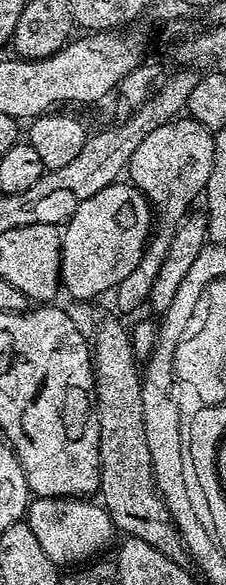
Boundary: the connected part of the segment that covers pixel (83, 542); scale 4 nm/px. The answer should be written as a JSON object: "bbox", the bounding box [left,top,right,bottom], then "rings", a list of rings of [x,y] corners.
{"bbox":[25,497,113,569],"rings":[[[35,497],[30,500],[25,521],[29,529],[33,529],[33,537],[37,537],[45,557],[49,557],[49,561],[53,561],[56,567],[67,569],[72,565],[86,564],[95,557],[90,555],[97,554],[110,541],[113,524],[109,513],[98,502],[91,502],[95,501],[88,501],[83,497],[73,499]]]}

